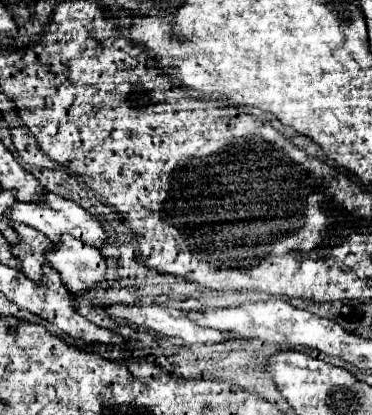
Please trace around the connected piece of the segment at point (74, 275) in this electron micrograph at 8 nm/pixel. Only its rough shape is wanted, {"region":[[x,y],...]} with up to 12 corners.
{"region":[[62,235],[46,259],[74,295],[100,283],[100,251]]}

